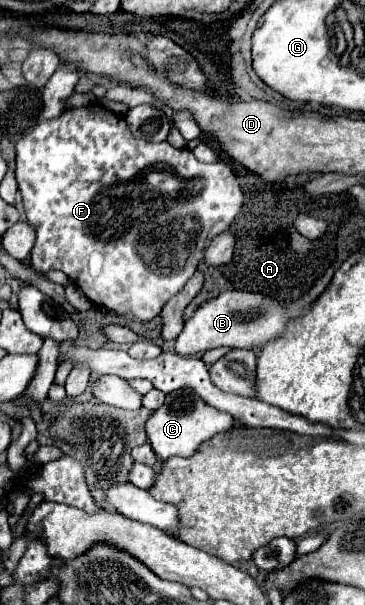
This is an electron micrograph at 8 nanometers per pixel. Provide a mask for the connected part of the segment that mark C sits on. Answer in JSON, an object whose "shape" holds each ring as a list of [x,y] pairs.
{"shape":[[[188,389],[168,393],[166,401],[162,407],[158,407],[146,421],[146,433],[152,443],[154,453],[158,455],[160,461],[166,461],[174,455],[178,457],[192,457],[192,453],[198,451],[202,441],[208,441],[216,433],[222,433],[232,427],[232,415],[212,409],[206,401],[196,397],[194,393],[188,393]]]}

